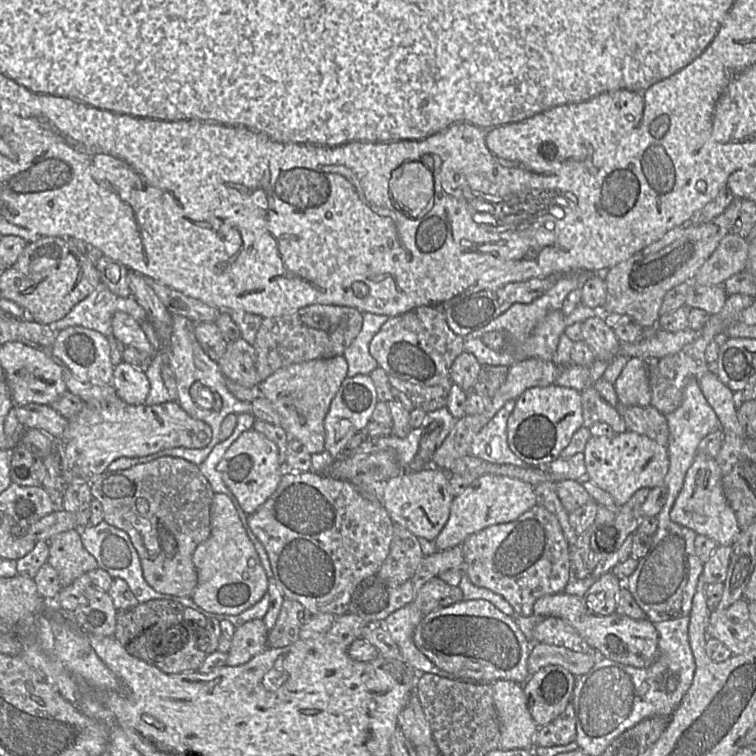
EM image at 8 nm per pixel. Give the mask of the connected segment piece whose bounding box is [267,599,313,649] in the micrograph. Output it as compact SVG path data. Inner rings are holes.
M285 599L274 627L268 631L267 647L282 648L299 640L301 627L312 616L299 602Z

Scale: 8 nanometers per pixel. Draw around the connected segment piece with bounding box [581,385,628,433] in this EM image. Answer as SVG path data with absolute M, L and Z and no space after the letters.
M594 385L581 391L583 426L589 427L595 422L604 422L616 433L628 431L624 419L615 407L605 402Z

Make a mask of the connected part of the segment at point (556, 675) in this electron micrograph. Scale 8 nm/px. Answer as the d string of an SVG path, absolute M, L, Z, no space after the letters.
M547 665L523 684L528 708L538 727L563 713L573 693L576 676L559 665Z

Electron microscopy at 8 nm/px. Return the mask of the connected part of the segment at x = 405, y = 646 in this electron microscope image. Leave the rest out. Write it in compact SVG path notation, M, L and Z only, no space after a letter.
M411 602L407 604L406 606L394 611L391 613L385 620L382 622L371 622L371 623L383 623L383 627L390 633L392 639L397 644L399 651L402 655L402 660L412 666L416 671L418 671L420 674L434 674L437 675L439 669L436 665L434 665L423 653L421 653L418 648L416 647L414 643L414 631L420 621L422 620L424 616L422 615L421 611L417 608L417 606Z

